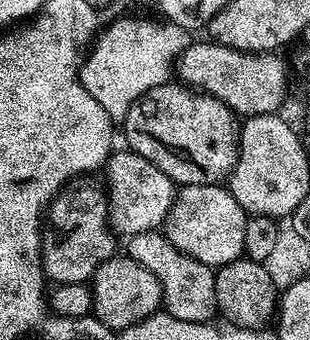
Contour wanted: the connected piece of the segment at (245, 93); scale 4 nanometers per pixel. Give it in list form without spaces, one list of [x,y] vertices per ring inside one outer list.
[[[212,39],[204,40],[194,40],[182,53],[177,55],[175,77],[180,84],[198,93],[205,93],[217,101],[222,101],[232,113],[236,113],[242,118],[254,117],[260,113],[278,112],[281,101],[287,96],[287,90],[285,90],[285,65],[277,58],[276,52],[241,53],[226,45],[218,45]]]

